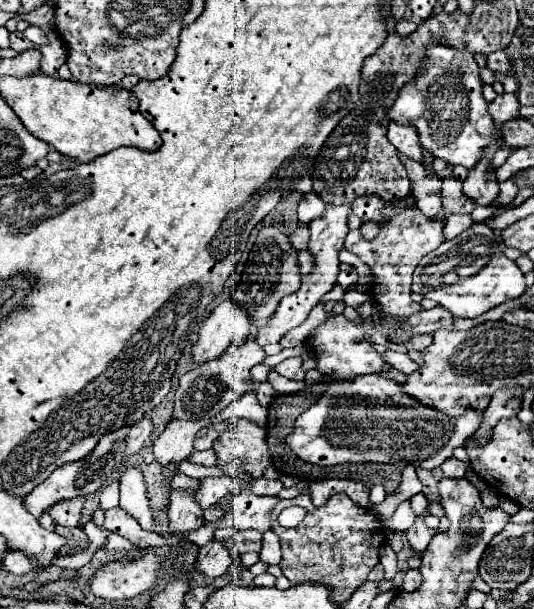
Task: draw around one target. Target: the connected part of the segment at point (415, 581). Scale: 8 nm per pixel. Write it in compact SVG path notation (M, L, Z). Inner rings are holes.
M407 570L405 578L403 578L403 590L413 592L413 590L417 590L421 586L421 582L423 582L423 576L421 576L419 570Z

